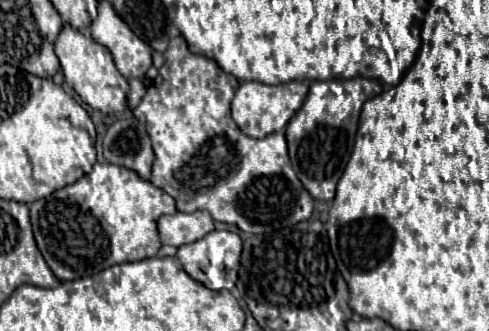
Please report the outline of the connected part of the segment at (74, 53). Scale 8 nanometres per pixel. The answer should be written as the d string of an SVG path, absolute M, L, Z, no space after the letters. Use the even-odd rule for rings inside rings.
M66 24L56 40L56 56L62 64L66 84L82 98L82 102L86 102L94 110L100 110L102 114L124 114L128 106L128 82L116 70L114 60L104 46L96 44L88 34L78 32Z

